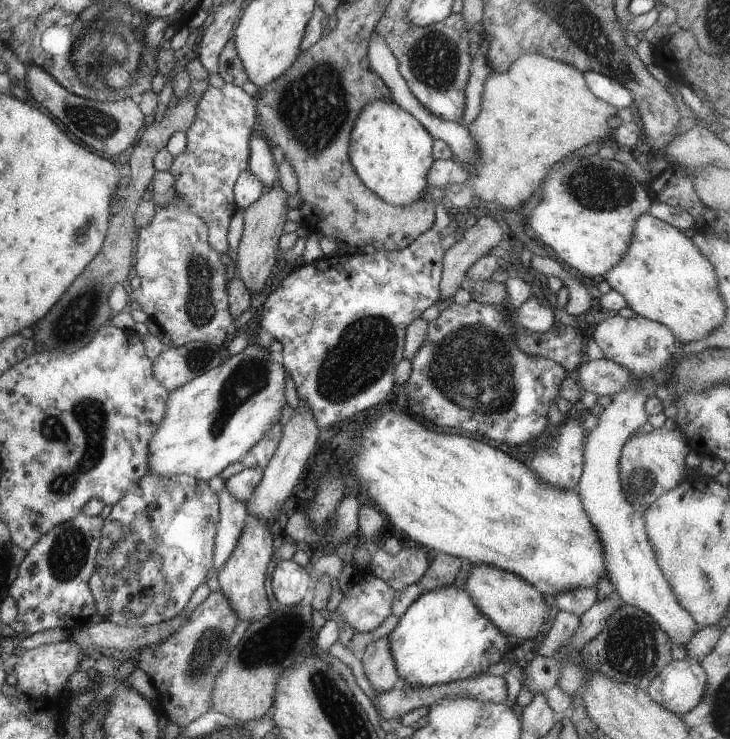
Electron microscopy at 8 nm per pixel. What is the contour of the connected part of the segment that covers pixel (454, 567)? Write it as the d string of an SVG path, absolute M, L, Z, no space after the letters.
M437 553L434 560L429 562L425 573L416 586L422 593L427 593L453 585L459 568L460 559L458 557Z

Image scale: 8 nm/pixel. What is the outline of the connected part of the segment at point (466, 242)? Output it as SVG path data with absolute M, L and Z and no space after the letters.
M489 215L476 219L475 224L465 231L461 240L444 249L442 272L439 282L439 299L441 306L451 300L465 278L467 268L489 250L499 244L503 231Z

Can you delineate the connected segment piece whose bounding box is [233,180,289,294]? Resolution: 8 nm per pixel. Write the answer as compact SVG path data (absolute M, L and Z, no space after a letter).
M279 180L273 184L273 188L263 189L263 193L243 210L242 235L235 258L235 270L243 282L243 286L253 294L264 292L268 282L273 276L278 260L277 242L282 235L285 213L288 208L285 200L289 194L281 188Z

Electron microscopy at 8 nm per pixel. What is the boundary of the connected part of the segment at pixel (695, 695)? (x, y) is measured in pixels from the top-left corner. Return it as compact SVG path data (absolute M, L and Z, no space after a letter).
M695 659L671 660L651 680L647 695L663 709L677 715L692 710L700 701L706 686L706 675Z

